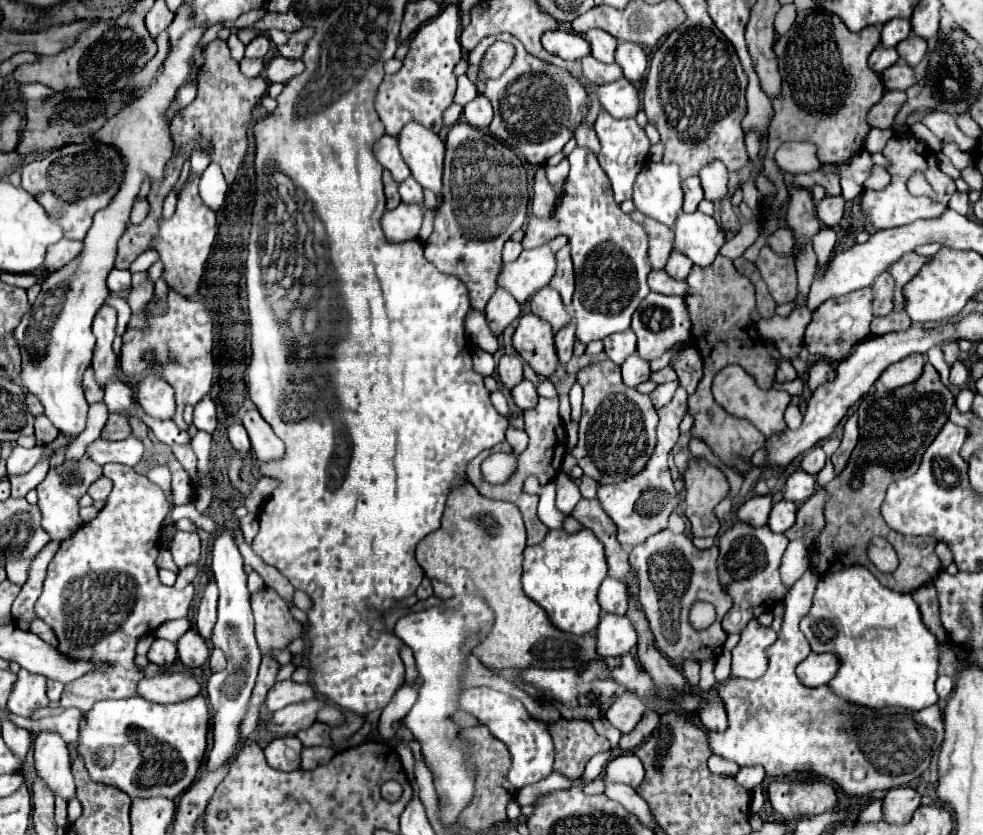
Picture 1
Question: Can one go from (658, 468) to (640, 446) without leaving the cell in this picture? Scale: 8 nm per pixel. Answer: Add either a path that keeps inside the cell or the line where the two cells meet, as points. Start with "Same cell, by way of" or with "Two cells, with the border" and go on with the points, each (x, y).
Two cells, with the border (598, 484), (623, 482), (639, 474), (644, 469), (646, 462), (650, 459), (656, 447), (656, 428), (659, 422), (657, 409)

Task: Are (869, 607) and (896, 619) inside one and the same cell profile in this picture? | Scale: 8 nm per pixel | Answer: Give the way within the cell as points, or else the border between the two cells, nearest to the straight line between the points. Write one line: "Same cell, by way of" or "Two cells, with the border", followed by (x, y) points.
Same cell, by way of (880, 622)

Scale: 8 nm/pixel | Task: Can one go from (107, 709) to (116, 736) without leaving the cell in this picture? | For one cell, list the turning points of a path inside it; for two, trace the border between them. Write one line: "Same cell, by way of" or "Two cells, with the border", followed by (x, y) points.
Same cell, by way of (113, 739)

